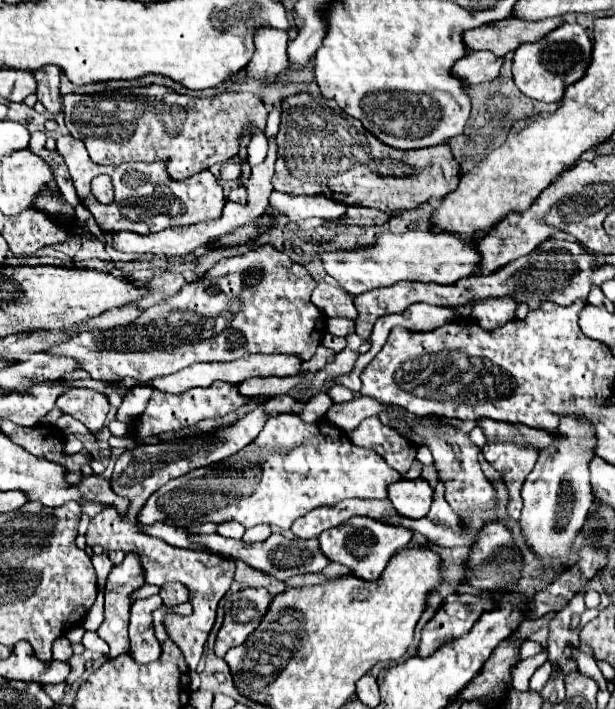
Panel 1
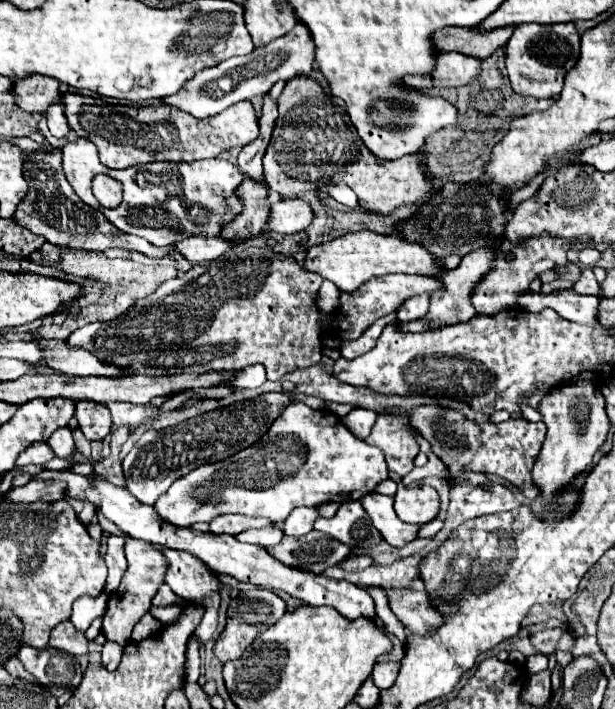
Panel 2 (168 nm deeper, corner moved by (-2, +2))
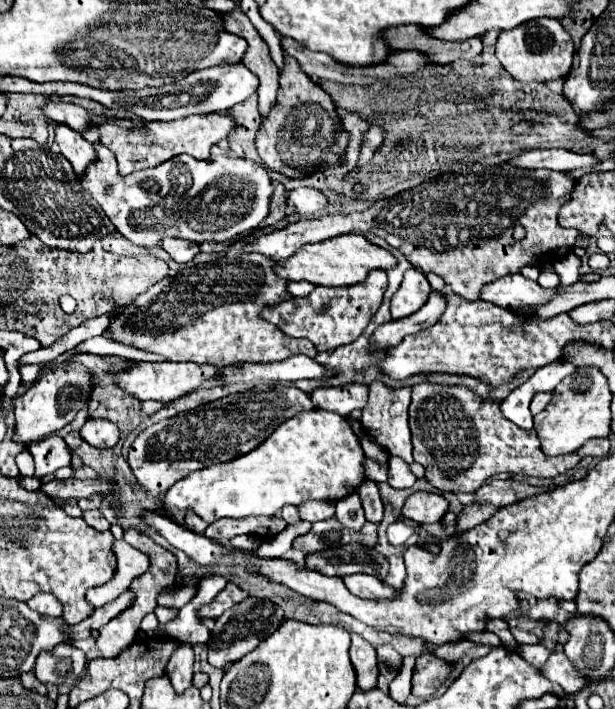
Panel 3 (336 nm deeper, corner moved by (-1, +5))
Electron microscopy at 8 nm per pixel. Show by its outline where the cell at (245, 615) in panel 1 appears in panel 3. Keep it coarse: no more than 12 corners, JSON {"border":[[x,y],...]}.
{"border":[[263,597],[215,619],[209,663],[223,669],[283,623],[281,605]]}

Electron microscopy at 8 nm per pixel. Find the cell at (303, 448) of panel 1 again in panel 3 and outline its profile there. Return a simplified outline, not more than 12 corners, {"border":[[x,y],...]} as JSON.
{"border":[[301,411],[245,457],[171,485],[163,507],[279,515],[367,479],[345,417]]}

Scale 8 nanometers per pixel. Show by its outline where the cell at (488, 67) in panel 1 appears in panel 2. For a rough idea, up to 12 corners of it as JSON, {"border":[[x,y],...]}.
{"border":[[438,52],[426,74],[438,88],[478,78],[480,60]]}

